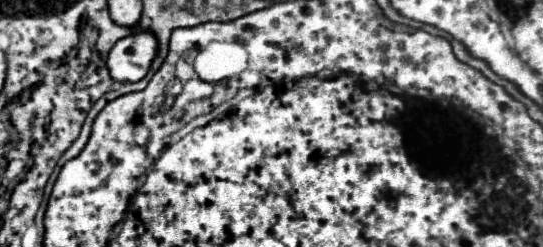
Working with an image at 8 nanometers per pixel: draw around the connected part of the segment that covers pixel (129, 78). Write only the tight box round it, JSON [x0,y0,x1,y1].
[107,31,157,83]

